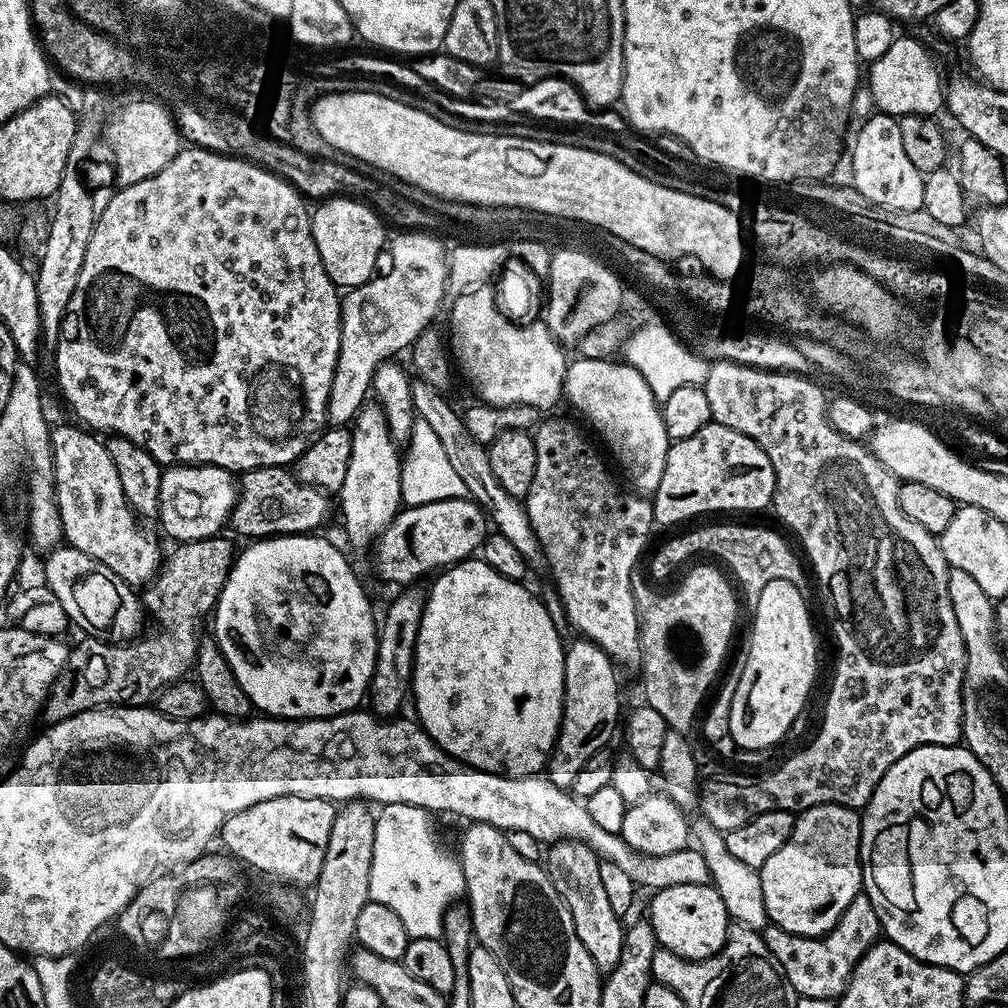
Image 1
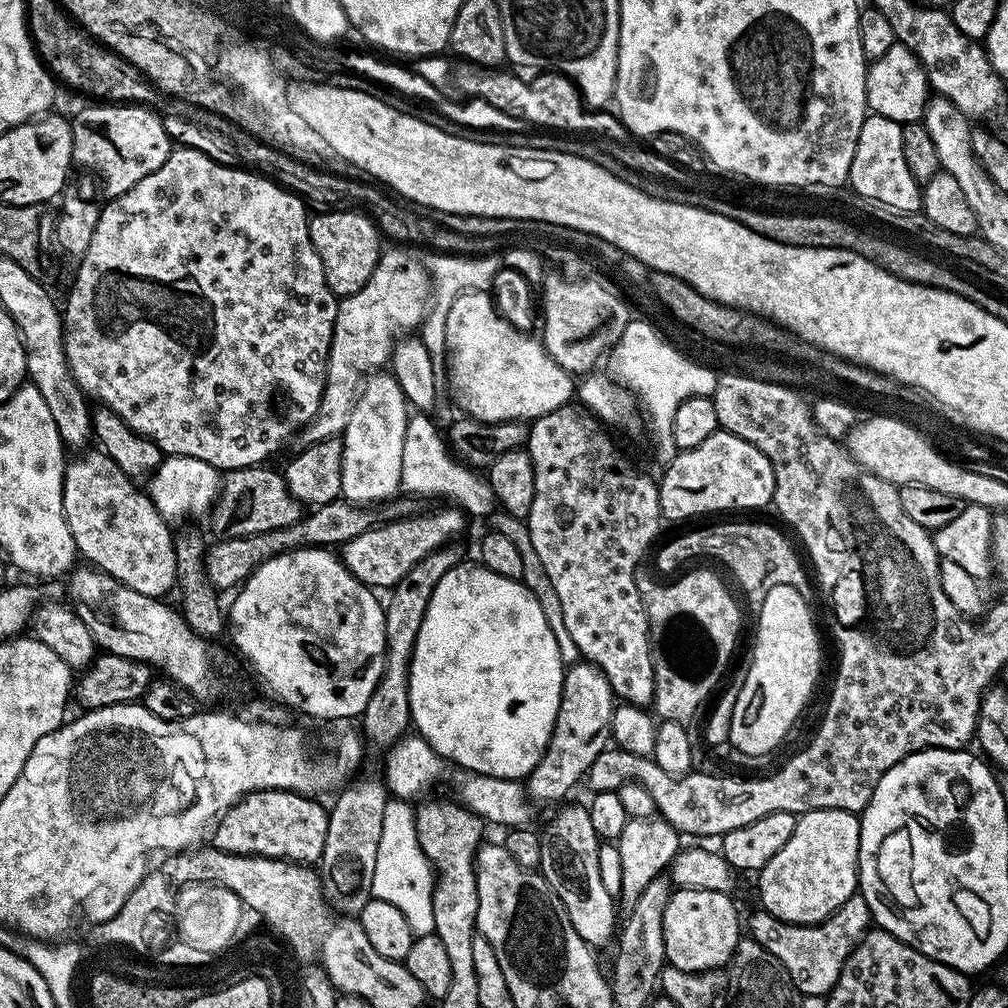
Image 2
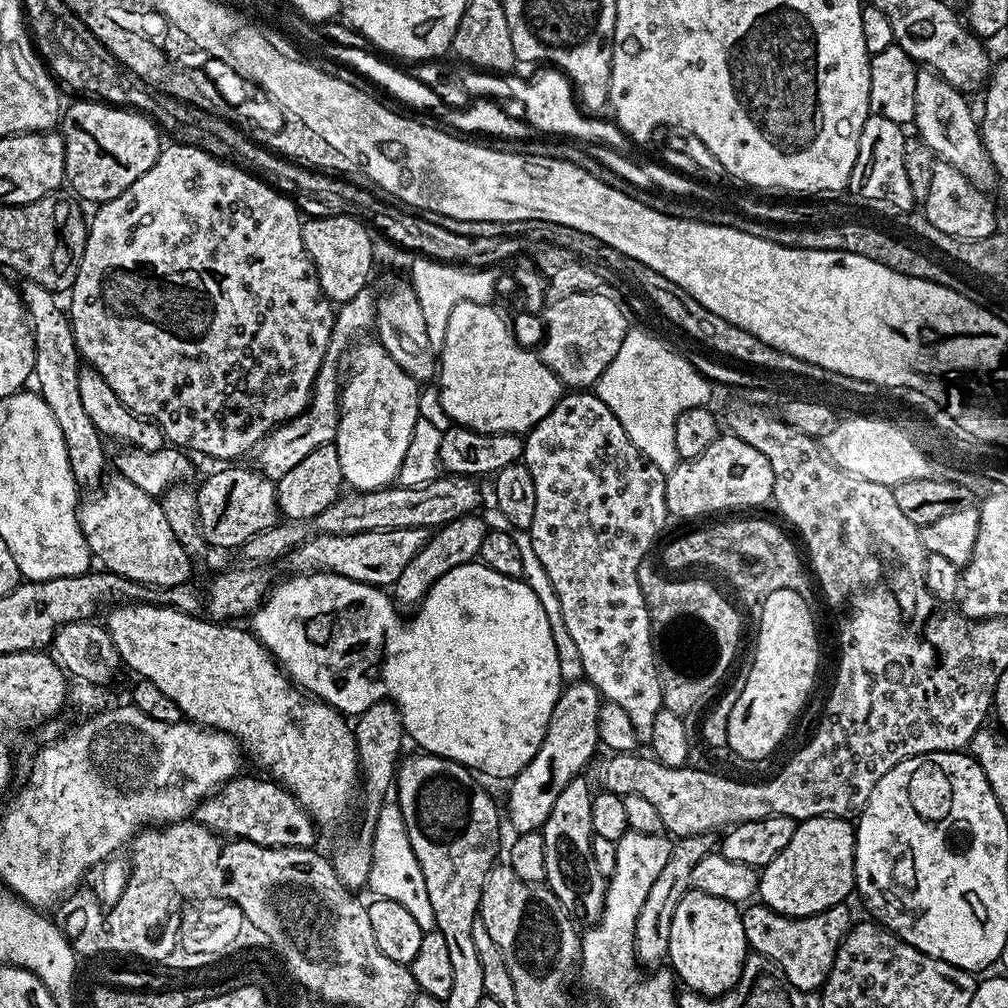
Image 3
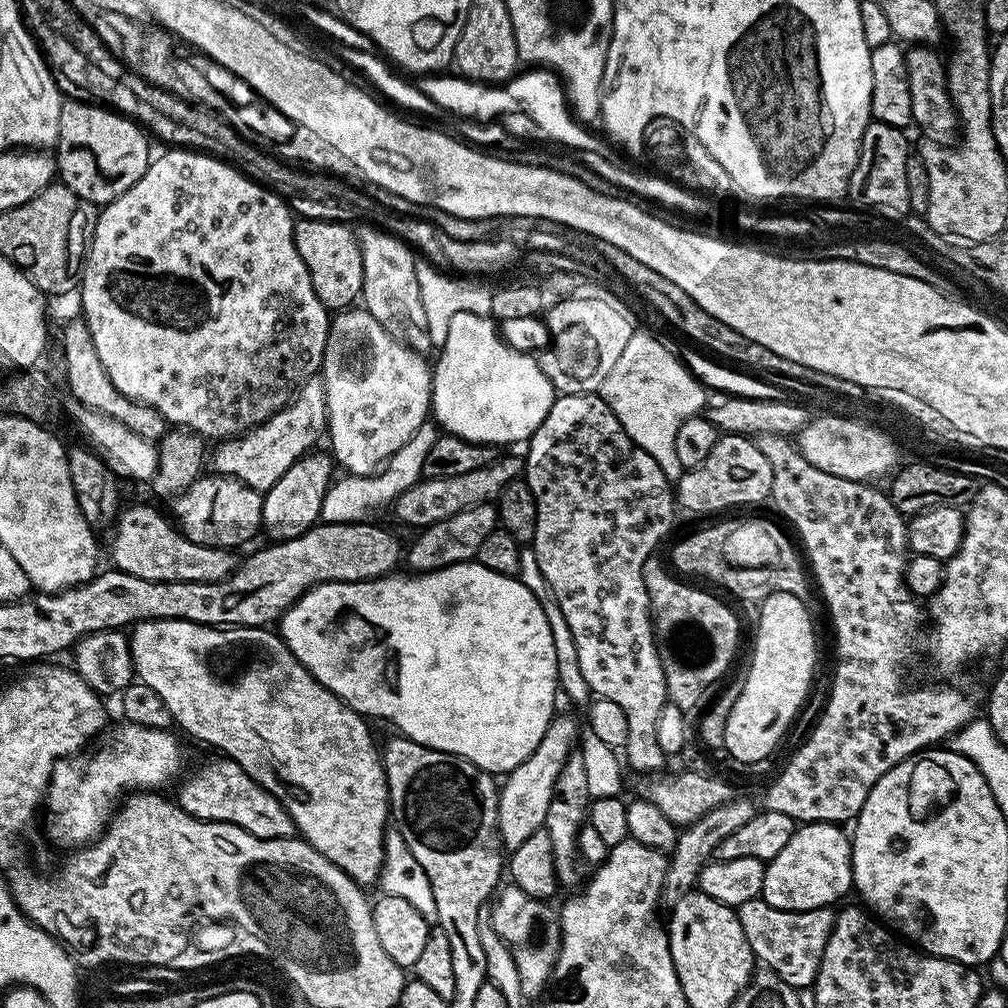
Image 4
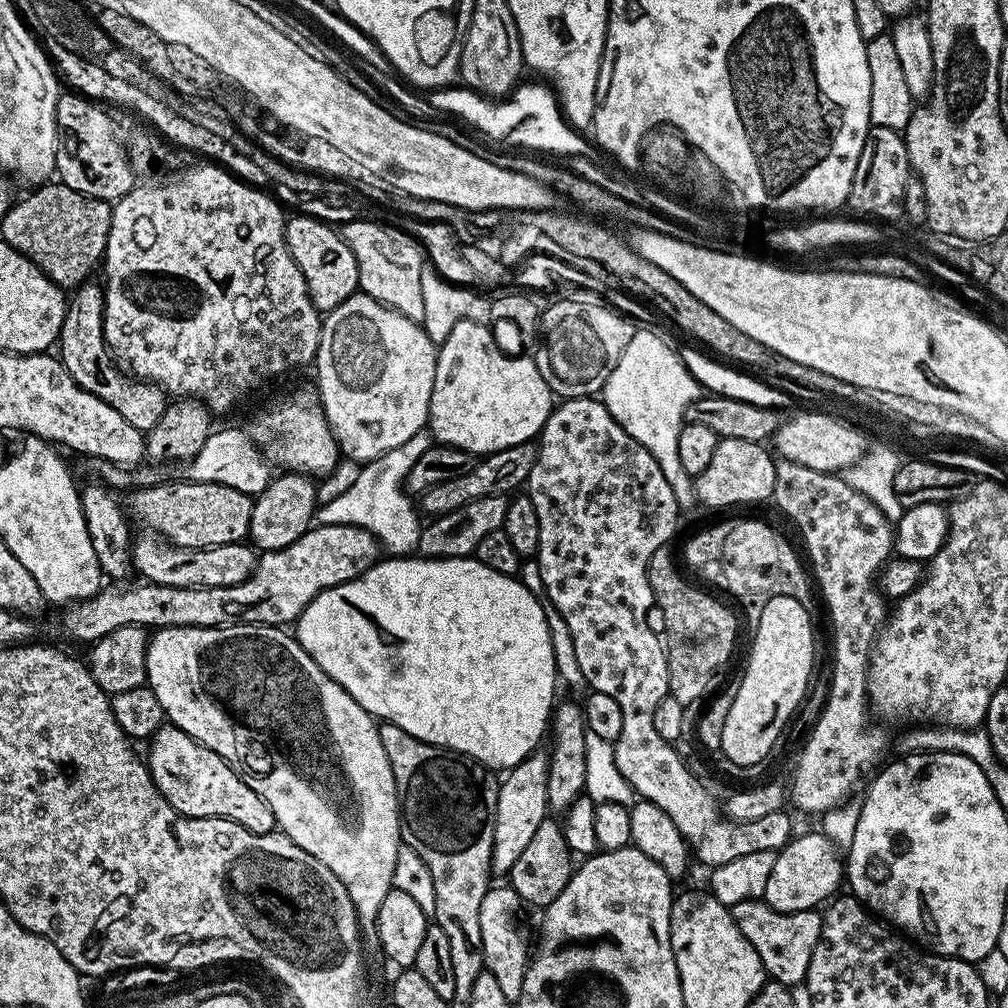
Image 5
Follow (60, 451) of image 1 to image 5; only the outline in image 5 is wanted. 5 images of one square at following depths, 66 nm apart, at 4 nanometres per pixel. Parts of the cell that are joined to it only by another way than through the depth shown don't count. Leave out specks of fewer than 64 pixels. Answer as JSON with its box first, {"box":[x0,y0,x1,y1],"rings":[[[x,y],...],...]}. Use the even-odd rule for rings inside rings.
{"box":[132,530,258,588],"rings":[[[147,530],[141,531],[135,537],[132,545],[132,563],[137,573],[141,572],[145,581],[161,584],[162,586],[182,586],[183,588],[213,588],[214,586],[238,586],[238,582],[246,582],[250,574],[256,569],[258,552],[251,543],[241,542],[227,544],[226,546],[214,546],[213,548],[180,548],[171,544],[162,536]]]}

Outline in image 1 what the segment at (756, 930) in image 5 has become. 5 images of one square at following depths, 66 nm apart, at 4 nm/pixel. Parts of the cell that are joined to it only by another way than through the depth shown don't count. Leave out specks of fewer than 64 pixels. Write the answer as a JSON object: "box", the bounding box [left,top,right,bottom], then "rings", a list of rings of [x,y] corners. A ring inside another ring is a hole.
{"box":[762,894,882,1002],"rings":[[[861,894],[852,899],[837,924],[824,936],[799,936],[775,926],[765,927],[762,935],[770,954],[782,962],[782,970],[790,986],[794,986],[797,997],[832,1002],[848,989],[848,979],[854,966],[862,954],[866,954],[866,950],[881,939],[882,929],[874,902]]]}

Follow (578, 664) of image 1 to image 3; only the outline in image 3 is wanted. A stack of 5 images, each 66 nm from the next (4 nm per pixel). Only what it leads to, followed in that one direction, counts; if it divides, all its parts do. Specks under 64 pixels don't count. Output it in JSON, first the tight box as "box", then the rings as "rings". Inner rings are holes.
{"box":[506,678,602,833],"rings":[[[580,678],[577,684],[572,684],[561,691],[560,697],[554,702],[554,710],[550,714],[550,722],[546,726],[546,734],[538,754],[530,758],[530,762],[521,772],[513,776],[508,788],[508,812],[506,808],[506,820],[516,827],[517,833],[534,832],[540,830],[546,822],[554,802],[558,799],[558,794],[562,794],[566,782],[581,775],[588,764],[588,759],[595,754],[596,748],[600,744],[600,735],[598,734],[598,712],[602,703],[602,697],[598,689],[588,683],[587,679]]]}

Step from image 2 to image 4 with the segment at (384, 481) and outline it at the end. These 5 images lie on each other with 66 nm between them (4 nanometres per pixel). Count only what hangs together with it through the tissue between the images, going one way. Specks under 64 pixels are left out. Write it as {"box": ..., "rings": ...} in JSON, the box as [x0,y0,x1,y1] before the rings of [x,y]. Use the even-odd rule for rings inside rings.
{"box":[322,306,432,477],"rings":[[[353,306],[347,310],[340,310],[331,317],[328,325],[328,337],[326,338],[326,350],[324,351],[324,362],[322,365],[322,377],[325,386],[325,402],[328,407],[328,424],[326,431],[326,440],[332,443],[330,449],[331,455],[334,457],[335,463],[344,467],[345,473],[351,474],[353,477],[371,476],[383,465],[385,460],[389,460],[395,452],[402,446],[406,446],[406,442],[410,442],[410,434],[414,434],[414,430],[418,430],[418,426],[422,426],[429,419],[430,405],[432,402],[432,368],[423,360],[424,356],[415,348],[411,348],[403,339],[395,340],[388,333],[389,329],[373,314],[370,314],[363,306]]]}

